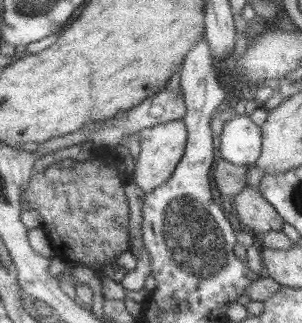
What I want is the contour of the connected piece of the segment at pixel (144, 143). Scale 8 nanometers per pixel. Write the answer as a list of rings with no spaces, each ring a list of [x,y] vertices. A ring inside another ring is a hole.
[[[178,119],[137,130],[134,134],[137,135],[140,152],[135,160],[133,173],[128,180],[133,181],[144,194],[149,194],[157,186],[162,186],[175,170],[175,166],[181,159],[185,149],[186,127],[182,120]]]

